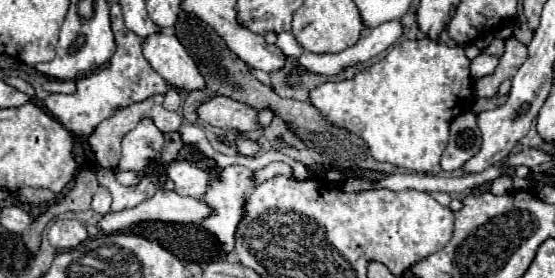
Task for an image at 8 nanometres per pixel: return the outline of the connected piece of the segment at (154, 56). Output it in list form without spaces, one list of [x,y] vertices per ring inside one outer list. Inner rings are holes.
[[[156,33],[146,37],[142,53],[152,65],[152,69],[176,89],[180,91],[206,89],[204,77],[200,75],[196,63],[174,35]]]

